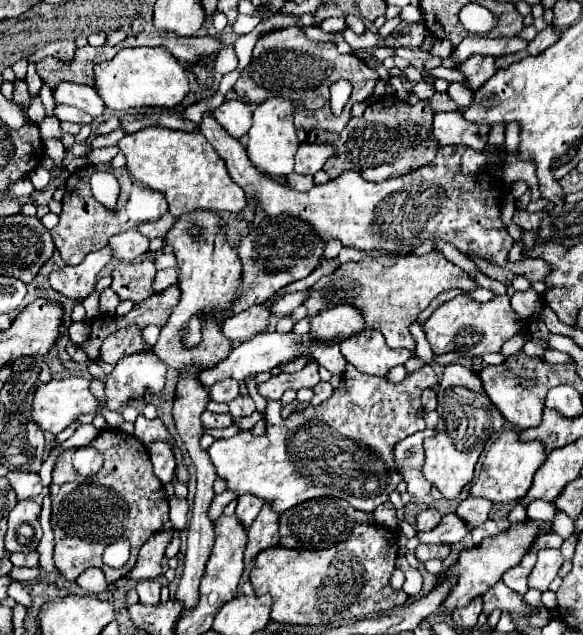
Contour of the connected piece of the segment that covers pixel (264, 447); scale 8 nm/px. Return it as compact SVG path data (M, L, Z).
M347 365L339 387L325 403L305 409L305 413L301 415L289 415L287 419L281 419L281 403L267 401L267 435L257 437L249 431L241 431L229 439L215 439L207 453L215 465L217 477L227 483L227 491L233 491L235 495L257 495L277 513L283 513L289 507L295 507L315 497L341 497L361 511L373 511L377 505L389 499L389 493L395 491L397 483L401 481L391 451L397 441L425 429L419 397L421 391L425 387L431 387L433 383L437 383L437 375L431 365L409 373L401 383L391 383L383 377L365 375L359 373L353 365Z

